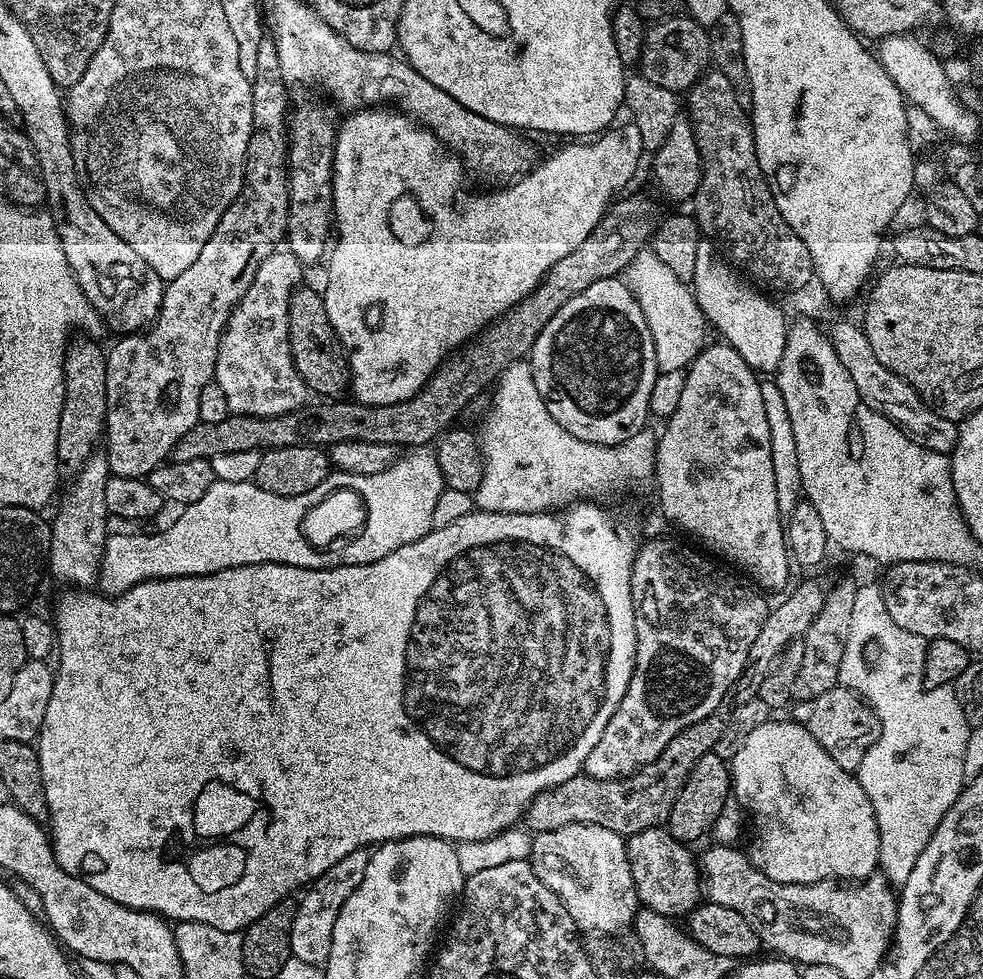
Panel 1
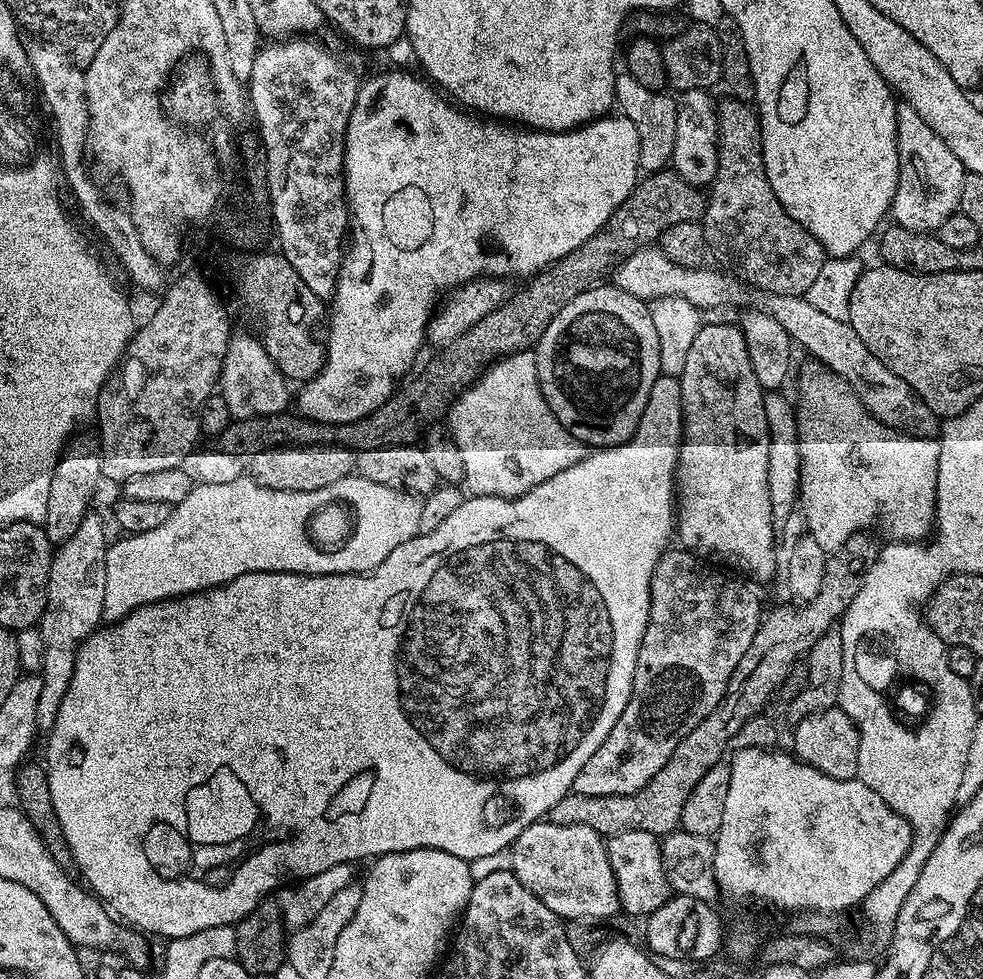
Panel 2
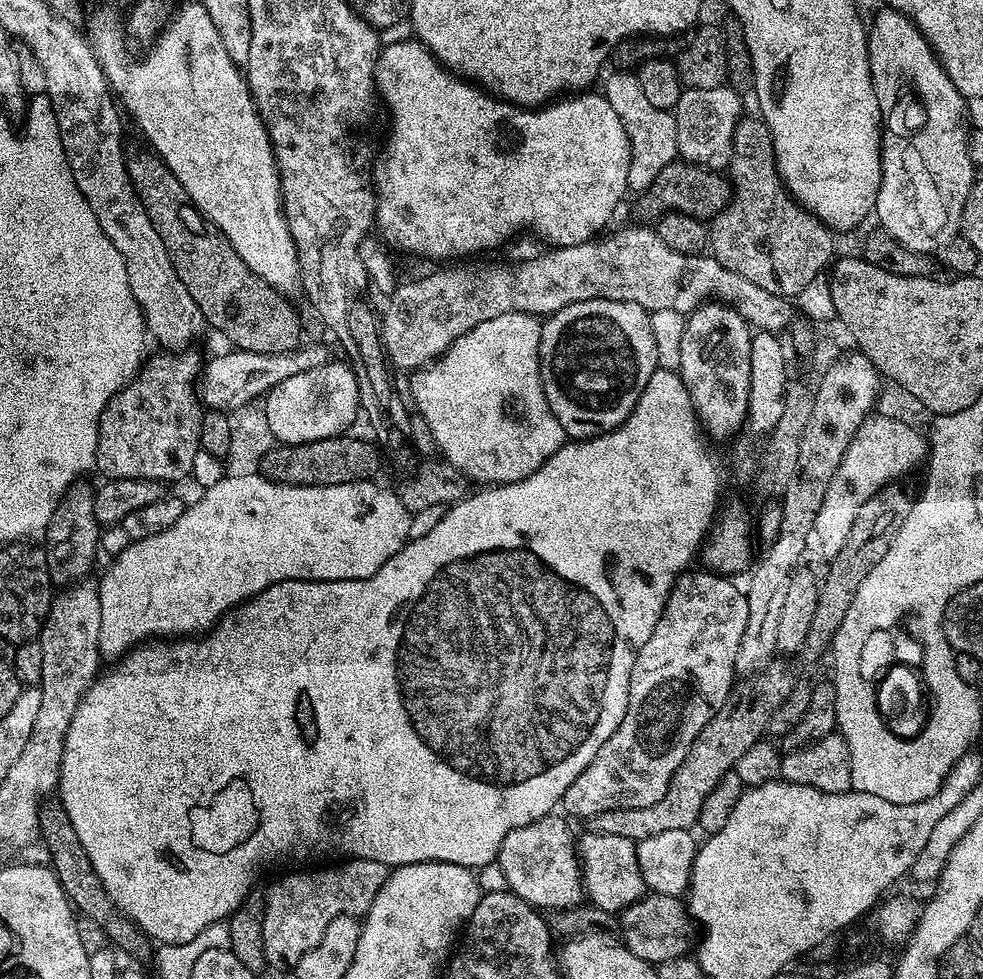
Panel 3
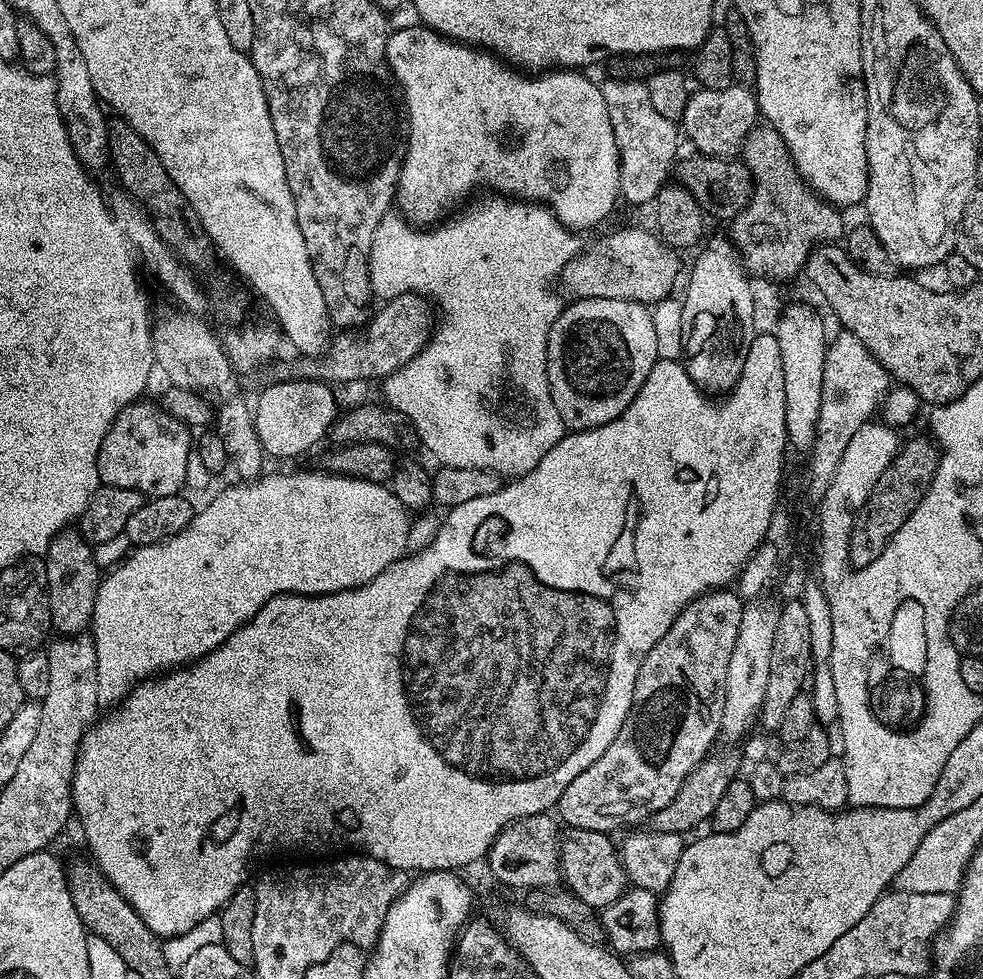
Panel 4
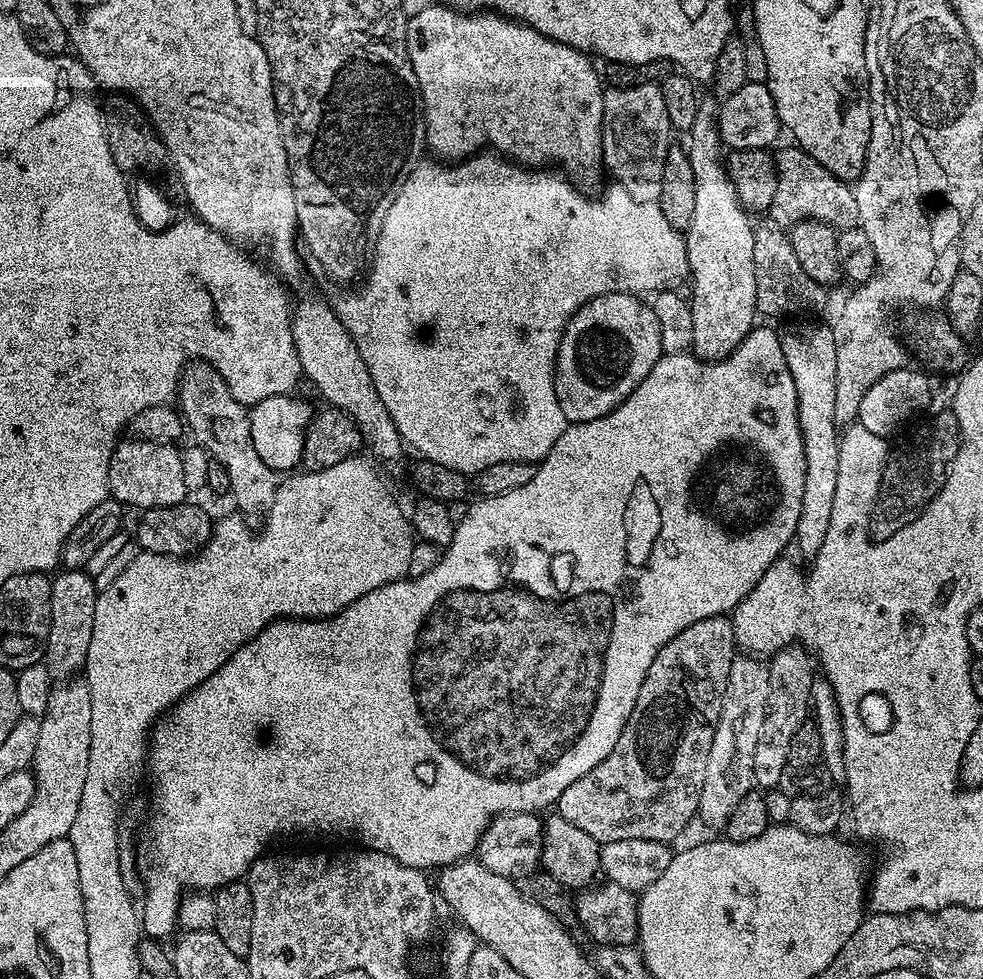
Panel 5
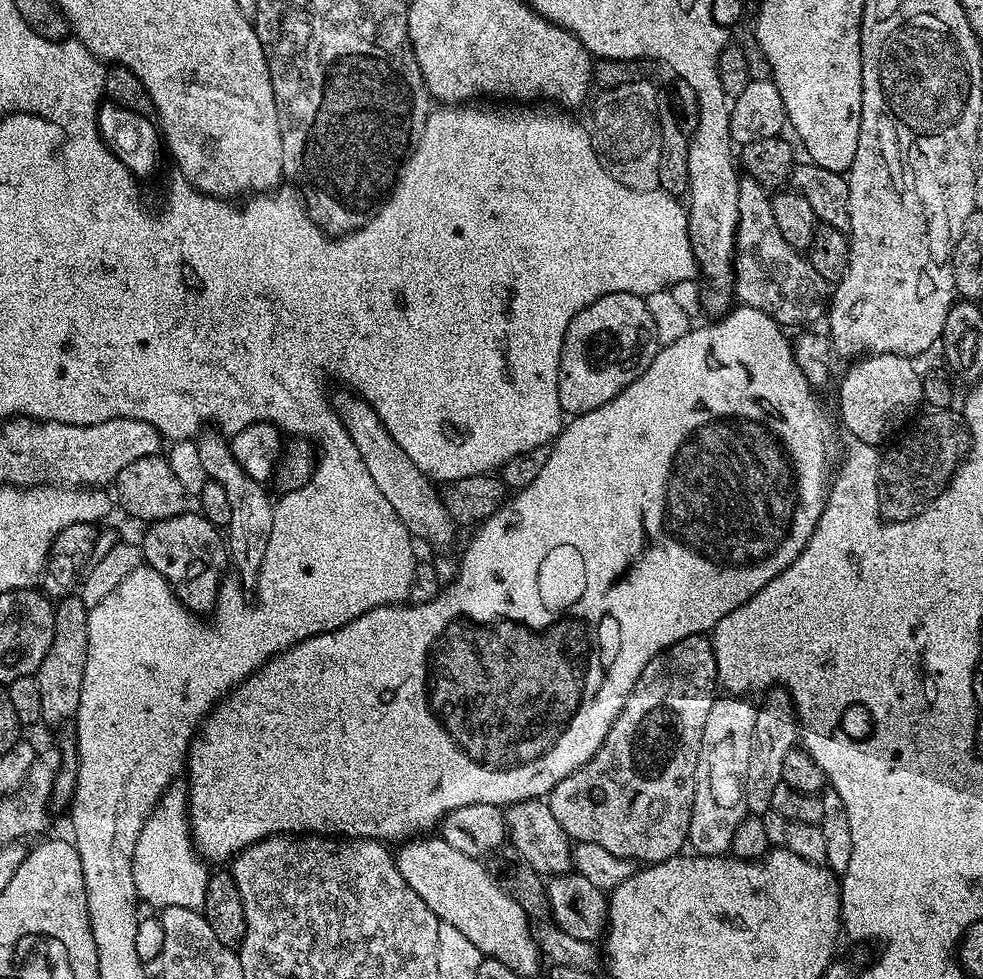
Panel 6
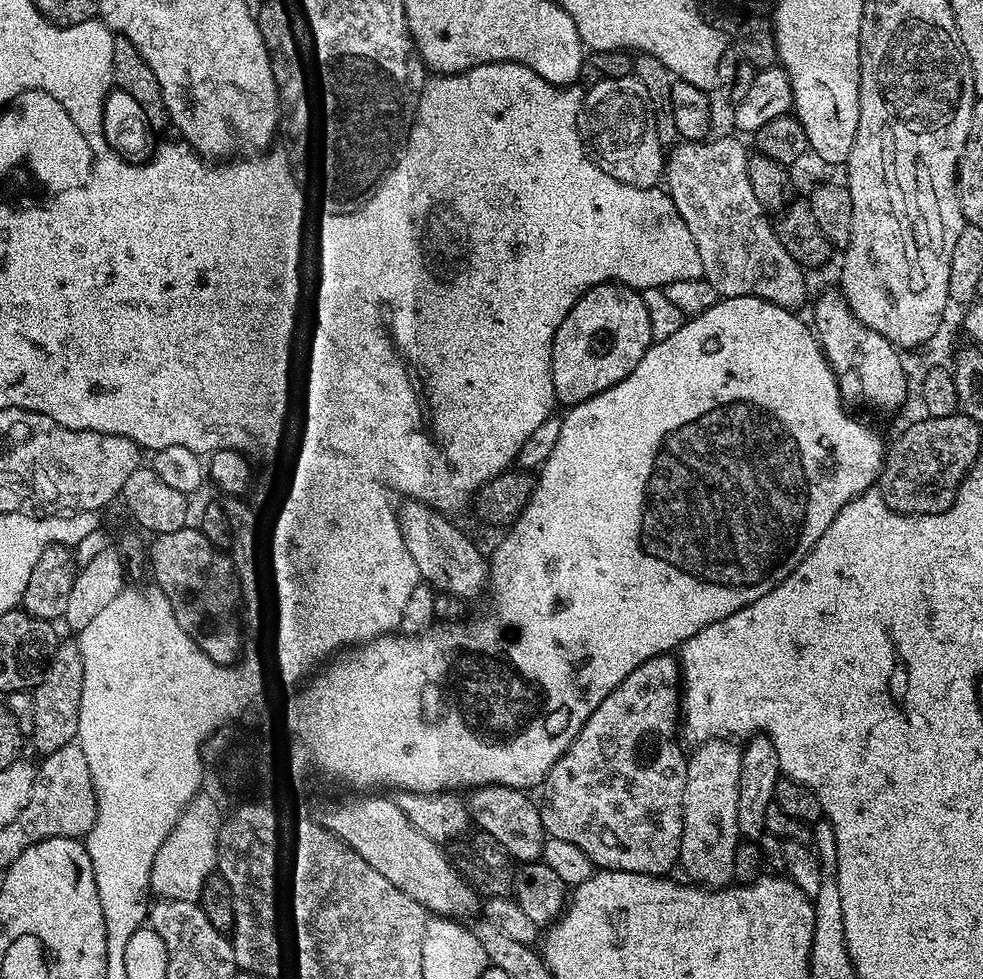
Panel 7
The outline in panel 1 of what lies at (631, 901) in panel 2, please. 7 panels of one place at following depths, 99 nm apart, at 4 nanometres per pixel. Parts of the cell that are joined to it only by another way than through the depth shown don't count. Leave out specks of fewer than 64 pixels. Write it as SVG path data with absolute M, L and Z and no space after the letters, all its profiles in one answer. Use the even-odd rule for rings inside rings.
M667 827L642 830L638 834L627 837L628 861L630 874L634 876L634 890L636 899L643 907L657 911L658 914L669 918L684 918L701 903L702 900L702 872L698 867L698 860L692 857L692 848L669 834Z

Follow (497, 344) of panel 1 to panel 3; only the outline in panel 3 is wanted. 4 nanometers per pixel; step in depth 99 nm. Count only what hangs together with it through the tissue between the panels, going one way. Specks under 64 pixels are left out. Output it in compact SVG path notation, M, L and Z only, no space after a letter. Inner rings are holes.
M679 158L670 162L658 178L649 186L647 193L639 197L640 208L651 218L659 218L665 212L681 212L696 220L711 222L732 201L732 182L723 171L687 164Z

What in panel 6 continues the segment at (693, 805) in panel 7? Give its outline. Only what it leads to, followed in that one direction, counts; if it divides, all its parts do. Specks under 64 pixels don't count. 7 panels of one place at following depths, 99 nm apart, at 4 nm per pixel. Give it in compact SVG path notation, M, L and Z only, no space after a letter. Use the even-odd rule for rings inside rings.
M724 694L712 701L710 715L706 717L706 730L702 730L702 750L698 750L698 770L694 786L694 806L690 814L688 844L698 856L722 856L732 847L734 830L743 822L748 807L744 801L744 779L750 766L750 750L754 746L756 725L755 703L736 694Z

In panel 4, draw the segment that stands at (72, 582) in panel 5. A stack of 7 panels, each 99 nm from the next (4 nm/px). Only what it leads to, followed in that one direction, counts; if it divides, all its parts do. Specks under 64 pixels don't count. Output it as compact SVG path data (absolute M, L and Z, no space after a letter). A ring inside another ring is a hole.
M67 528L67 529L64 529L63 532L60 532L59 535L57 535L55 539L52 540L47 551L44 553L44 561L47 566L48 605L50 606L52 628L55 631L58 630L59 632L57 633L59 635L62 635L62 636L79 635L80 633L83 633L89 627L89 624L92 621L93 609L96 604L97 590L102 579L102 572L99 572L98 570L98 564L94 558L94 554L92 551L94 551L93 547L89 544L89 541L85 540L82 537L82 535L80 535L79 531L76 531L75 529L72 529L72 528Z

